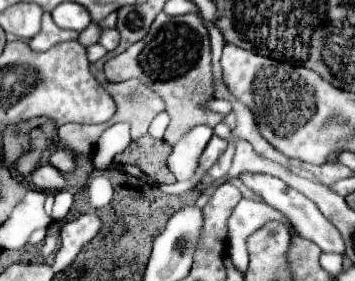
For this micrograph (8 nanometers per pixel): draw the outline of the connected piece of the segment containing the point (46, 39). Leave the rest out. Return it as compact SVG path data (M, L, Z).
M42 16L42 30L38 32L38 36L34 36L28 46L34 48L34 50L48 50L50 46L58 44L58 42L64 42L64 40L76 40L78 38L78 32L68 32L68 30L62 30L54 24L52 16Z

